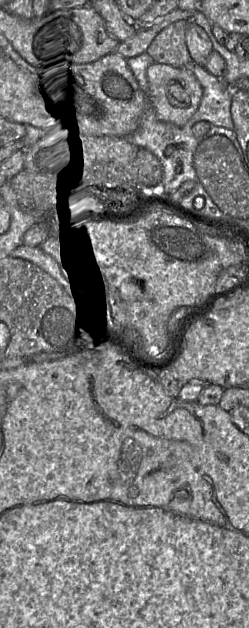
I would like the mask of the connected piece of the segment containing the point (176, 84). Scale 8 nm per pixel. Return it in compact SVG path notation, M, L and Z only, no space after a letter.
M153 63L147 69L148 99L156 117L176 126L185 125L197 110L202 98L202 87L192 71L166 64Z

